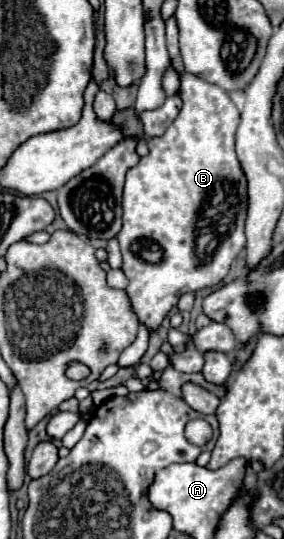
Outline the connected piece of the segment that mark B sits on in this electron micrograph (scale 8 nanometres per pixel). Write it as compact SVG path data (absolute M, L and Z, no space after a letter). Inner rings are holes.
M174 17L166 21L166 41L168 41L172 69L180 75L178 95L184 105L174 123L162 137L148 139L150 153L128 169L124 199L122 199L124 225L122 231L118 233L120 251L124 257L122 271L130 281L126 293L132 301L134 313L148 329L156 329L162 323L162 319L178 303L178 297L182 293L218 285L226 277L234 257L246 245L246 235L244 235L244 223L248 213L246 175L234 151L234 135L240 123L240 111L232 103L230 95L222 93L218 85L210 85L208 81L202 81L200 77L194 77L192 73L184 71L178 49L178 27ZM154 251L158 251L160 255L158 261L154 261L150 255Z

